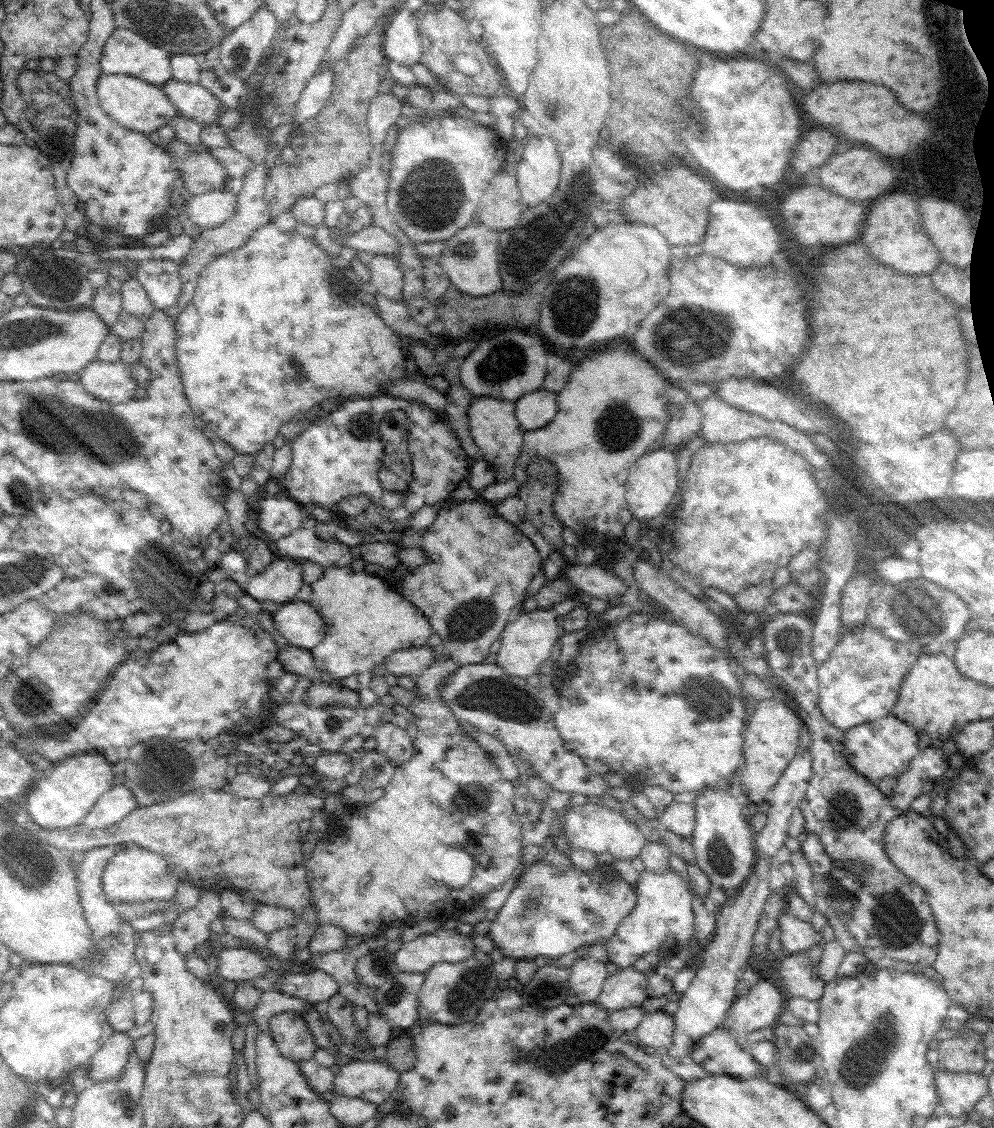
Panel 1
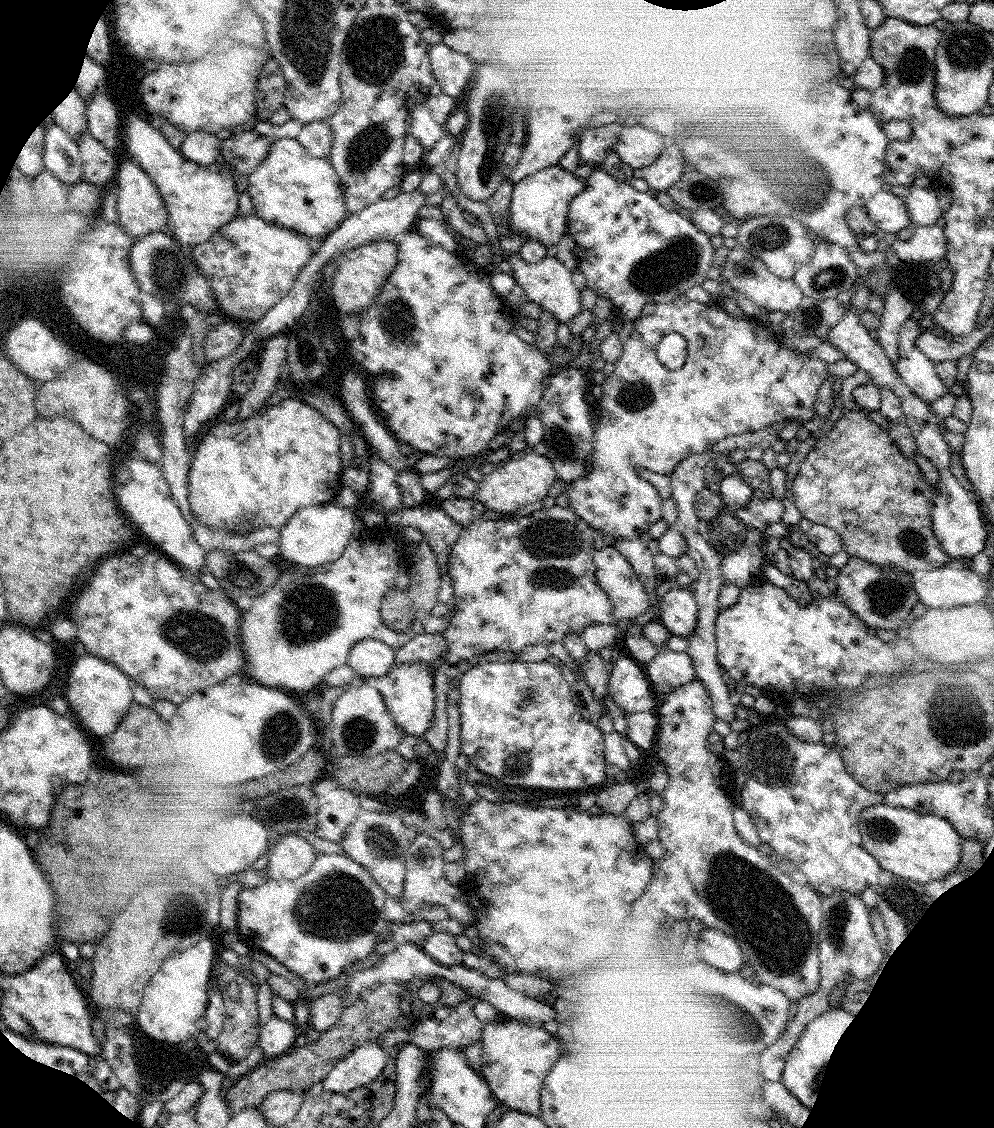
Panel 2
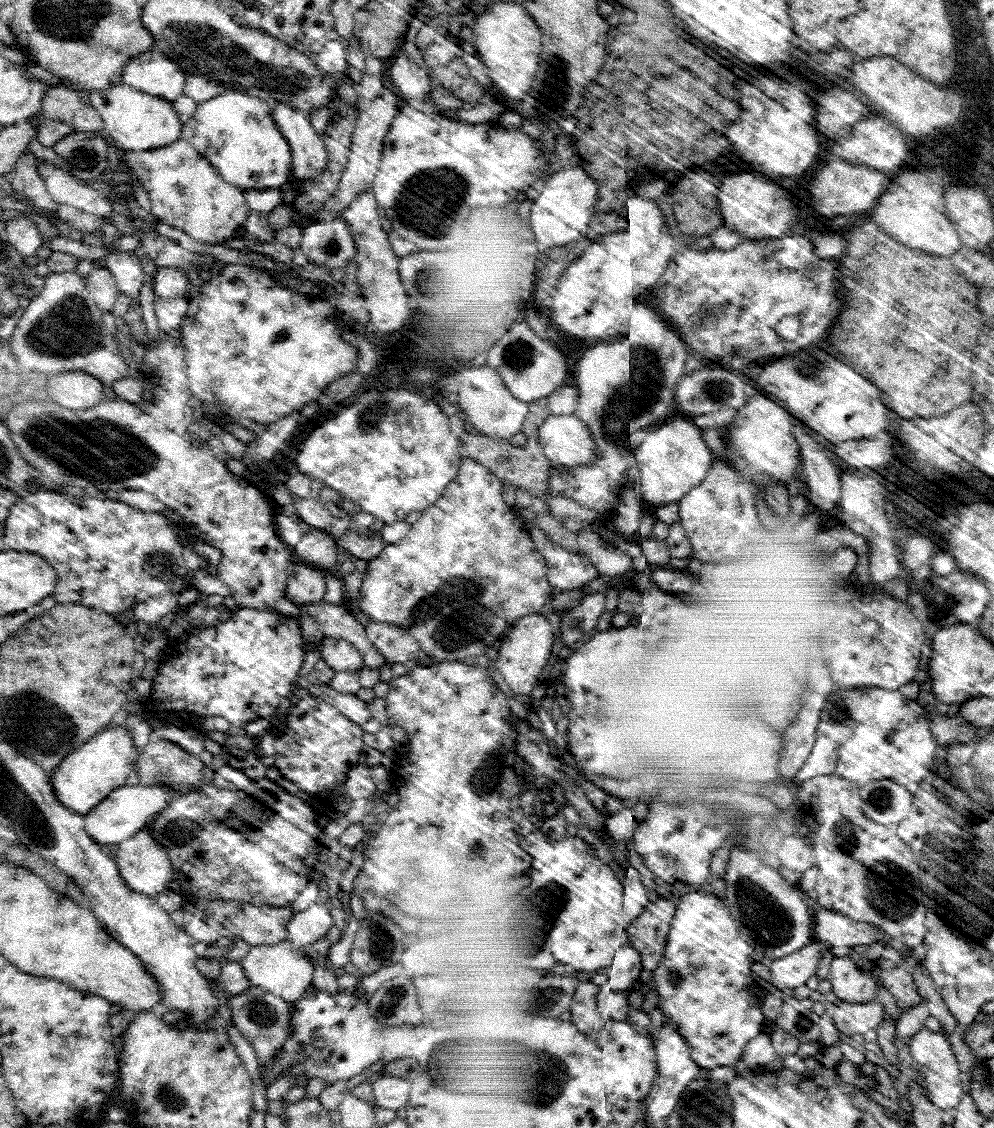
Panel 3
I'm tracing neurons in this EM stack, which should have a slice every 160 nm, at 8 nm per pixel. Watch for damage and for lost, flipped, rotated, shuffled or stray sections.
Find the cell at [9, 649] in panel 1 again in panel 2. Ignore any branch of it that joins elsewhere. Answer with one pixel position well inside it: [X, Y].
[964, 804]

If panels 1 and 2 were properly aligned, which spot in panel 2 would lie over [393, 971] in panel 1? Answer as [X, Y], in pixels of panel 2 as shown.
[817, 291]

